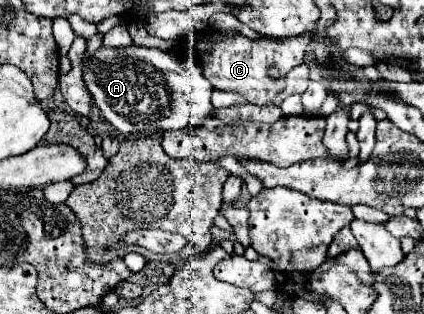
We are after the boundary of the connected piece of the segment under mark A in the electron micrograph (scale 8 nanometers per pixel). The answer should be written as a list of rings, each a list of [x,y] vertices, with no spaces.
[[[100,47],[92,59],[84,61],[84,81],[106,121],[124,135],[188,129],[188,125],[202,125],[214,113],[210,103],[214,89],[208,87],[202,71],[192,61],[160,49]]]

